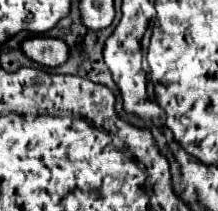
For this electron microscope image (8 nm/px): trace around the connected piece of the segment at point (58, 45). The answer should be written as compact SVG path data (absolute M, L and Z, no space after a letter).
M28 36L20 42L20 50L26 58L34 60L40 66L48 66L48 68L56 68L64 64L68 58L68 46L56 38Z

